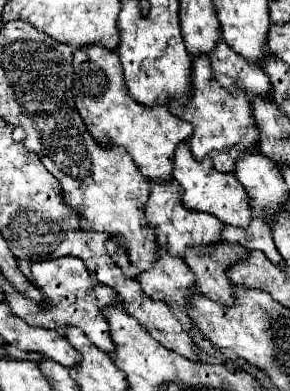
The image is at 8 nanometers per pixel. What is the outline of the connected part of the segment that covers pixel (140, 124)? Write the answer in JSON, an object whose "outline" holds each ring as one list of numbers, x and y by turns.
{"outline":[[89,44,73,52,73,82,77,88,77,98,89,116,83,118,87,130,93,138,107,146,123,146,141,174,151,180,173,178,173,152,179,142,187,140,193,130,191,124,173,116,165,106,145,106,131,98,117,52,101,46]]}

